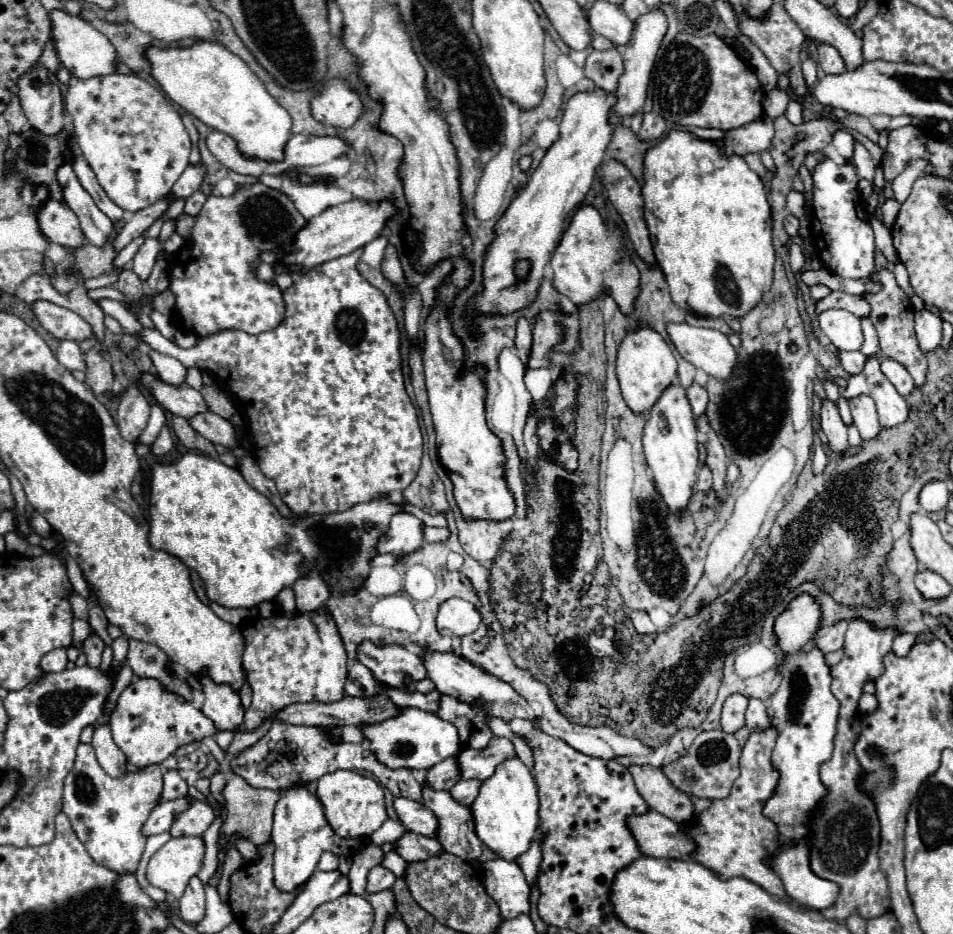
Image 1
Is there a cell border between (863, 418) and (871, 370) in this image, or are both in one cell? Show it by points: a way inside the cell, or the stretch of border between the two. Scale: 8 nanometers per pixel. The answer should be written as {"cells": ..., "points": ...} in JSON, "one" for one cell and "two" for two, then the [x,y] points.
{"cells":"two","points":[[849,401],[852,398],[855,398],[859,395],[866,395],[872,398],[877,408],[877,417],[879,418],[881,427]]}

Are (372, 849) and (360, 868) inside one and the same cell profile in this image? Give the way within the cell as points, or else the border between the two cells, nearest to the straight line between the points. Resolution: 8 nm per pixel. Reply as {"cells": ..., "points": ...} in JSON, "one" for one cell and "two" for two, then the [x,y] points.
{"cells":"one","points":[[365,859]]}

